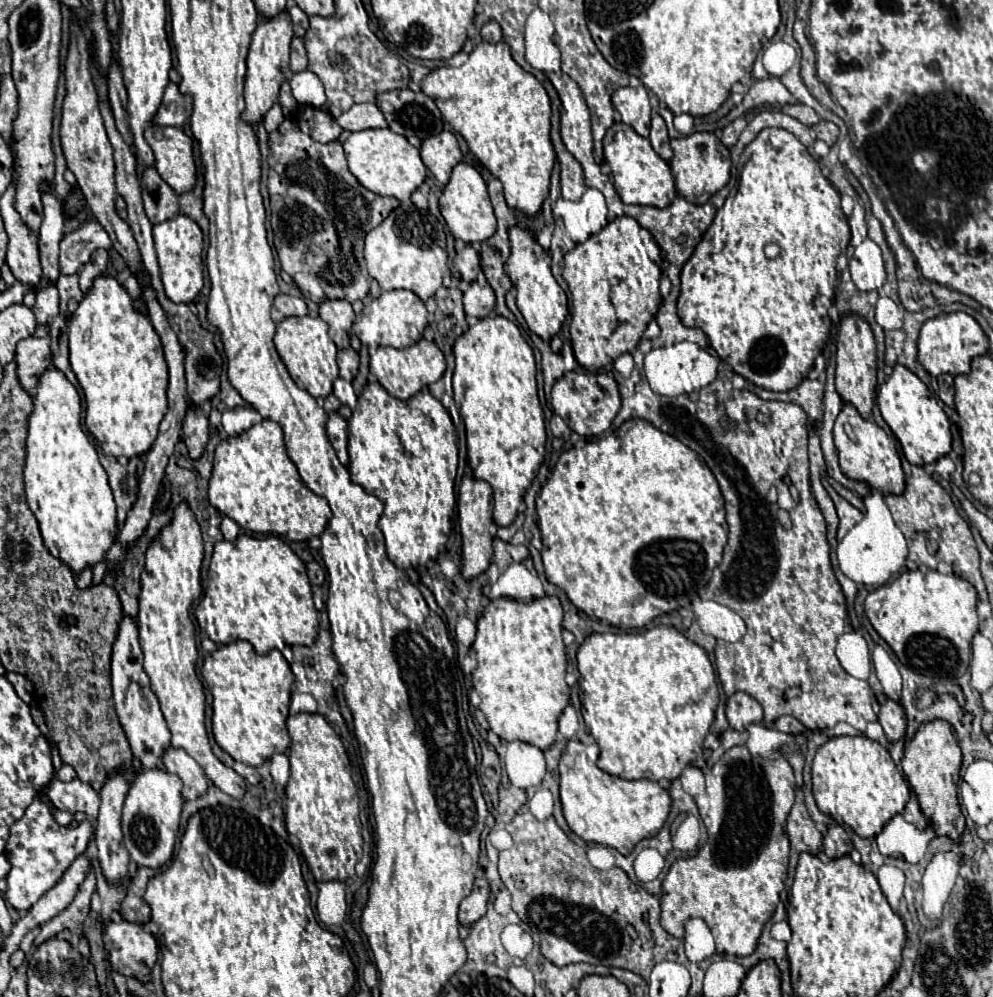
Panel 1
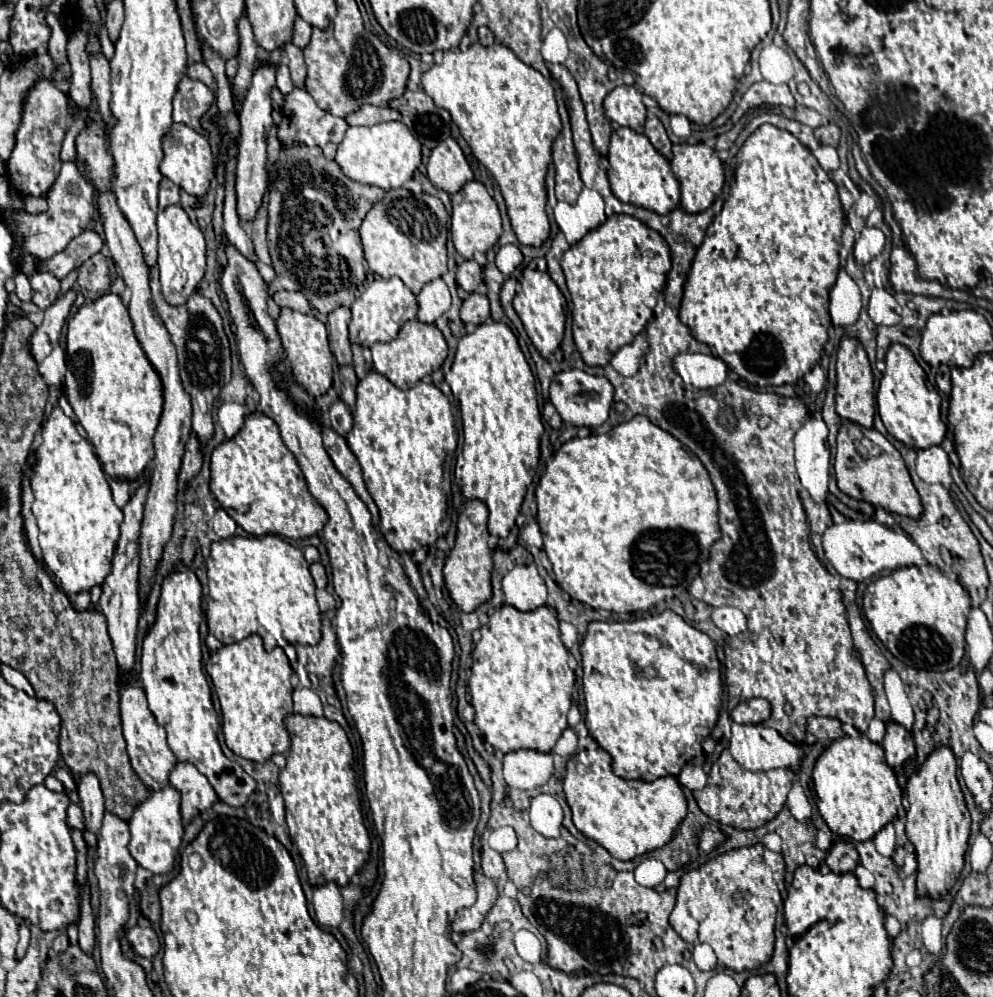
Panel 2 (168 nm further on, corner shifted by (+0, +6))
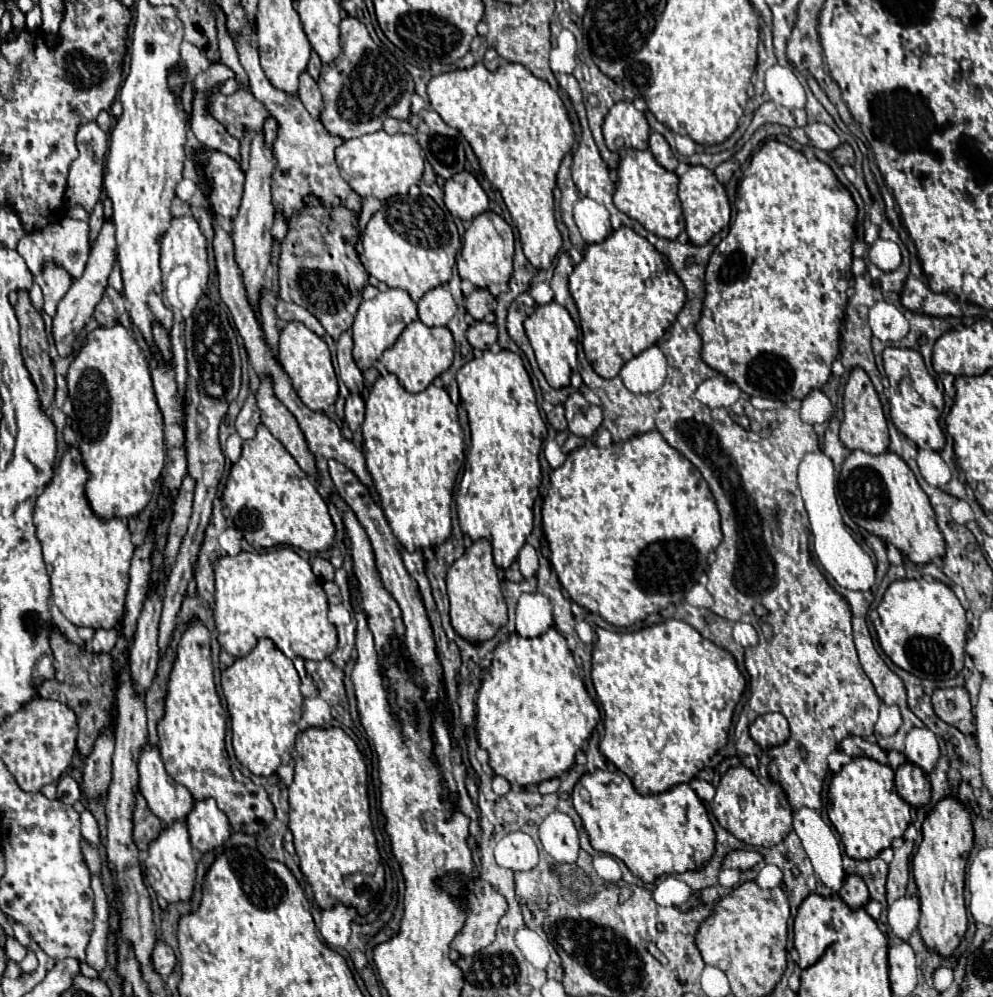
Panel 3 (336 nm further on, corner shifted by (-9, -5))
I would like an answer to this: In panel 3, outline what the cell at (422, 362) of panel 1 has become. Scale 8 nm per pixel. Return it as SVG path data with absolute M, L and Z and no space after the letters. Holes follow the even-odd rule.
M413 321L399 335L397 343L381 355L381 363L387 367L389 373L397 375L399 383L409 393L419 393L427 389L433 383L433 379L437 379L443 371L449 369L449 365L453 363L453 355L455 355L455 345L451 331L447 327L427 327L421 321Z

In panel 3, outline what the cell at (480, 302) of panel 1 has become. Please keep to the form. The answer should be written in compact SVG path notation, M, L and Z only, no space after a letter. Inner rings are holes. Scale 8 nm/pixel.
M475 321L467 329L467 339L475 349L491 349L497 343L497 327L487 321Z

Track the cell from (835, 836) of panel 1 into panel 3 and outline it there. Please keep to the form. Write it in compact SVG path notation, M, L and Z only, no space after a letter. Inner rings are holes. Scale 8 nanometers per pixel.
M847 875L845 877L845 883L839 891L839 897L851 907L851 909L857 909L857 907L865 907L867 901L869 901L869 891L867 891L867 885L865 881L859 877L859 875Z

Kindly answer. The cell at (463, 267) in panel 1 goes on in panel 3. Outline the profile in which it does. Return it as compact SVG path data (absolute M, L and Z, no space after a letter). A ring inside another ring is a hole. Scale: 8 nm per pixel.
M473 289L471 295L465 297L465 309L473 319L483 319L495 303L495 297L489 293L489 289Z

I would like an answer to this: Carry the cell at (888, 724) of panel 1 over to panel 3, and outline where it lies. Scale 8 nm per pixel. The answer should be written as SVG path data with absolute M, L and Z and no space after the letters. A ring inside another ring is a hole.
M903 763L895 771L895 785L897 793L913 807L925 805L931 799L931 785L927 775L915 763Z

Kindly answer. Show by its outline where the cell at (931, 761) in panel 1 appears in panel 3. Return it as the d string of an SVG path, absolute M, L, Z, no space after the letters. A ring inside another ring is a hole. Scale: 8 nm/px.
M945 795L927 813L921 825L923 841L913 857L913 875L917 881L921 919L919 933L925 945L939 955L951 955L967 931L965 909L965 867L973 849L973 821L969 809L955 797Z

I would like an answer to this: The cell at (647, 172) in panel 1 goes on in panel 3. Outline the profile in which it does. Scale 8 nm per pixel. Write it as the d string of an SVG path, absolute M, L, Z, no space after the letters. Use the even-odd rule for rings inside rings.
M629 149L621 161L619 161L619 181L617 181L617 191L615 191L615 207L629 217L637 219L647 231L655 233L657 237L665 239L677 239L681 231L685 229L685 219L683 219L683 207L679 201L679 177L673 171L667 171L661 167L649 149L637 151Z

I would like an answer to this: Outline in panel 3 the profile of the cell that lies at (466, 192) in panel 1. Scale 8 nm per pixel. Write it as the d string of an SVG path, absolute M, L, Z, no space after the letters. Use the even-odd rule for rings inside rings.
M485 211L471 219L465 237L461 257L457 261L459 275L469 279L475 287L487 287L489 283L507 283L513 269L513 245L515 237L507 221L495 211Z

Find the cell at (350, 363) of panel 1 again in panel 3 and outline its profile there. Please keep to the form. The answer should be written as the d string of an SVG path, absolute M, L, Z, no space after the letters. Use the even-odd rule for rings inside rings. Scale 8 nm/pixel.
M349 395L347 403L345 403L345 421L349 425L349 429L355 435L355 443L361 445L363 437L361 437L361 425L365 419L365 401L361 395Z

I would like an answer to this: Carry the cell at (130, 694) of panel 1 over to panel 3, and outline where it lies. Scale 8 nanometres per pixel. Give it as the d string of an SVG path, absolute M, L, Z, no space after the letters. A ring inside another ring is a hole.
M145 745L139 757L139 791L147 799L149 809L165 823L185 819L193 807L189 789L175 779L169 779L161 753L153 745Z

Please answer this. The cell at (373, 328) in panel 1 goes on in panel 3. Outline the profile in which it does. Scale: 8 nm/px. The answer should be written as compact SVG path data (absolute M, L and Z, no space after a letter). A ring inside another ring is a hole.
M387 289L385 293L379 293L377 297L373 297L369 301L363 301L359 305L355 323L351 327L353 341L355 341L353 359L355 359L357 367L361 371L367 371L381 357L381 353L385 349L389 349L397 341L397 337L403 333L403 329L409 323L417 321L417 319L419 319L419 315L417 315L417 303L403 289Z

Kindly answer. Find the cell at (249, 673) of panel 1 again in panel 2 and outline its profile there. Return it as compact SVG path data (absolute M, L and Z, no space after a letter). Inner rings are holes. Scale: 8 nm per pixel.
M250 634L248 638L214 652L206 664L206 672L214 682L222 706L226 746L236 756L252 762L266 762L274 754L284 754L290 748L284 718L292 714L292 668L282 648L266 652L262 638Z

